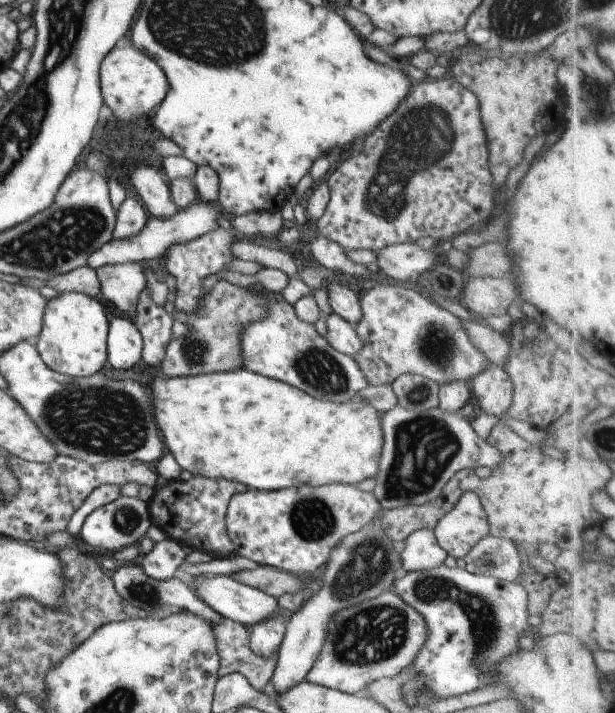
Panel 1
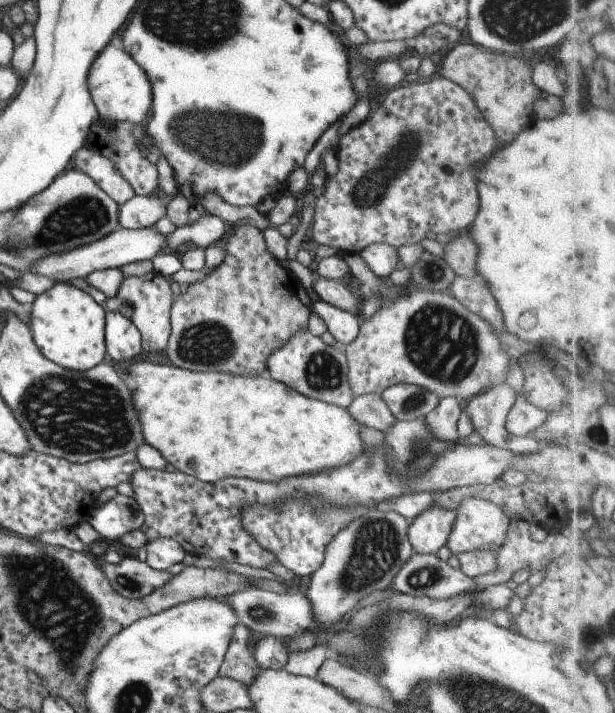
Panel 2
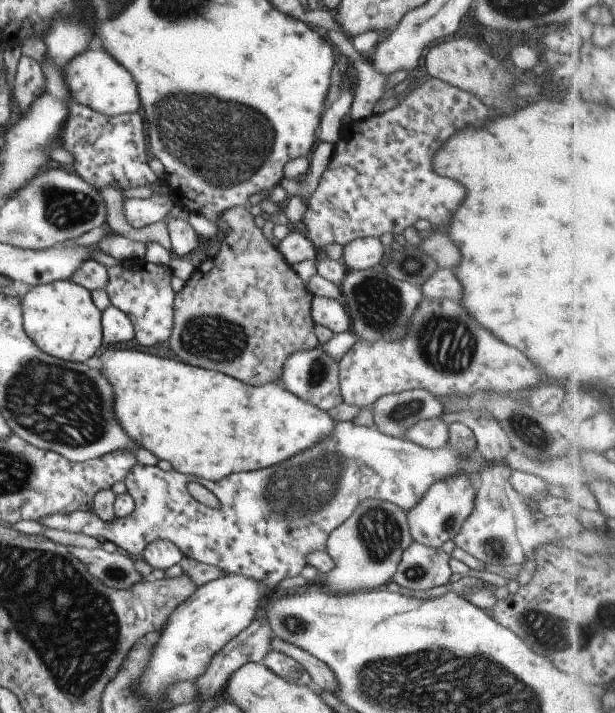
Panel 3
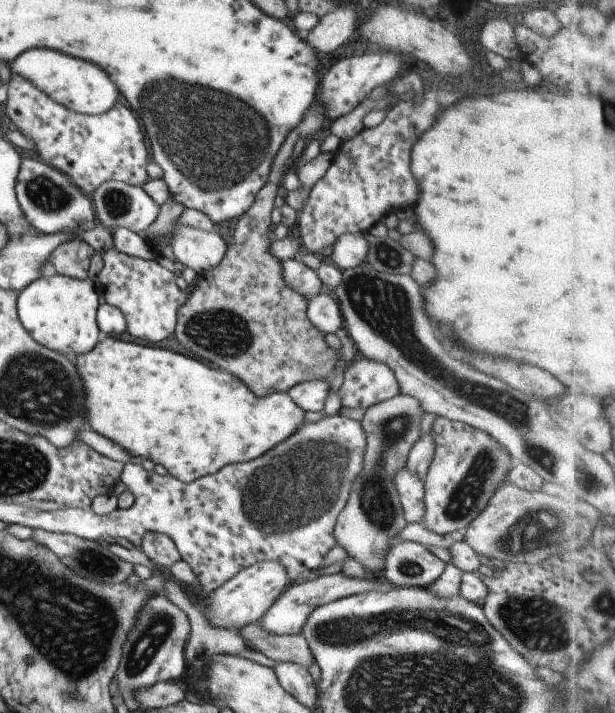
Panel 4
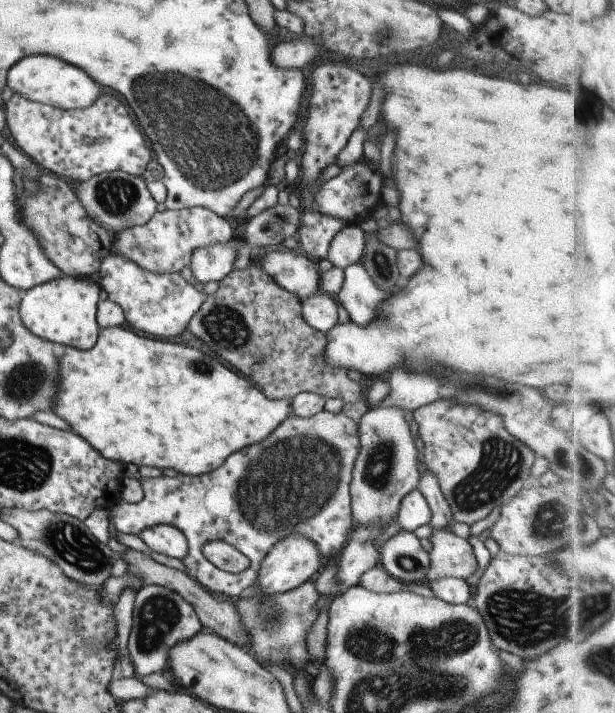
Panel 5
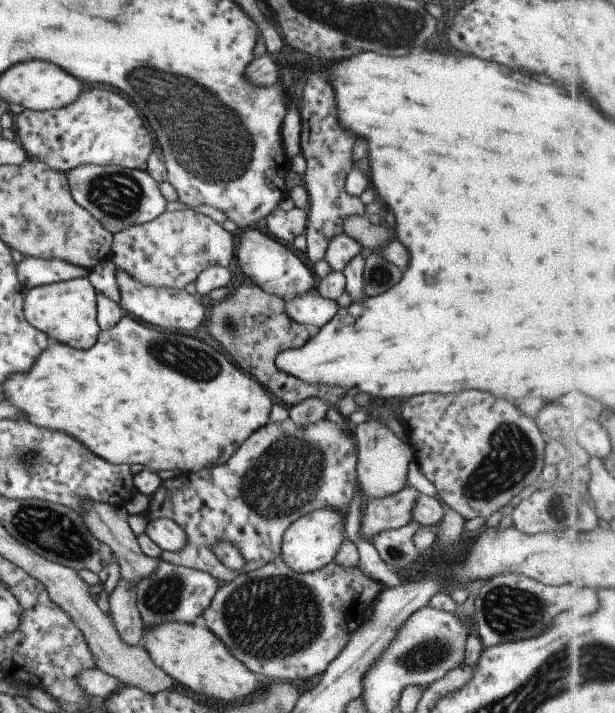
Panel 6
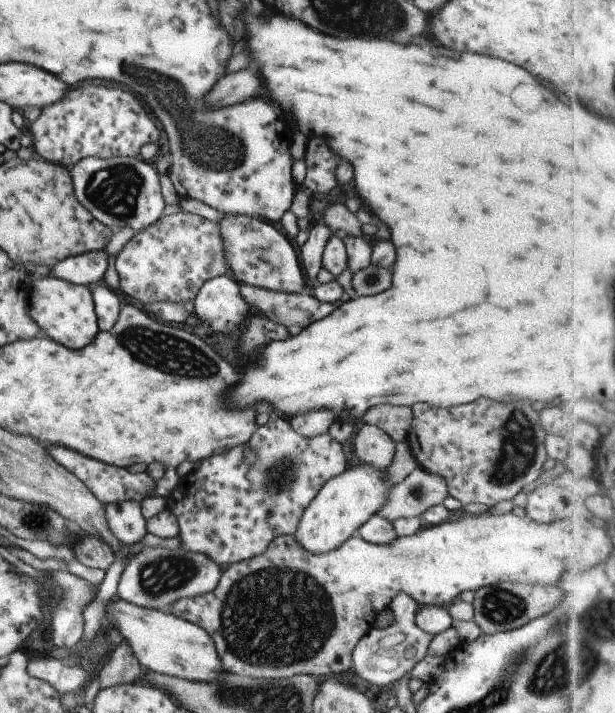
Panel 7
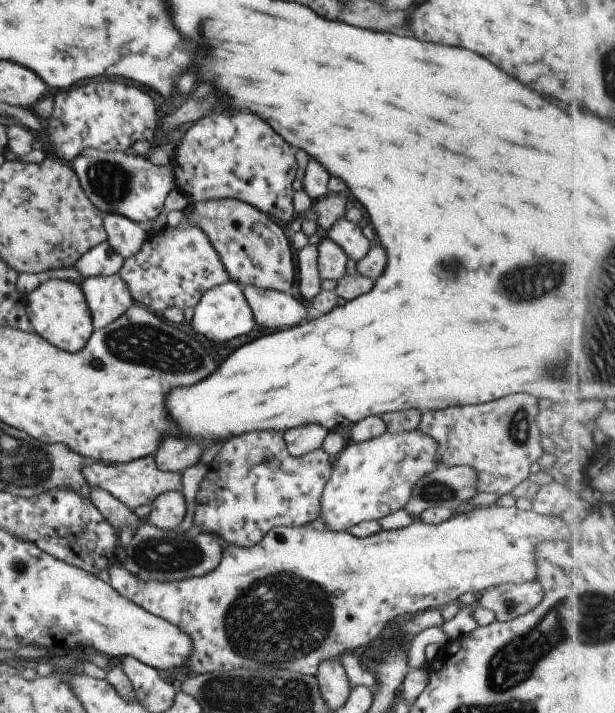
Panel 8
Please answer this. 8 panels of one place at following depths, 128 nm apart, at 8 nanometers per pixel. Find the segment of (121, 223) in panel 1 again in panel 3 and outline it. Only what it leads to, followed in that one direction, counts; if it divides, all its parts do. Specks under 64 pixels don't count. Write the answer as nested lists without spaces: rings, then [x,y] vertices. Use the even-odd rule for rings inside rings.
[[[121,192],[122,212],[127,224],[140,229],[162,219],[171,208],[168,197],[150,196],[146,199],[125,197]]]

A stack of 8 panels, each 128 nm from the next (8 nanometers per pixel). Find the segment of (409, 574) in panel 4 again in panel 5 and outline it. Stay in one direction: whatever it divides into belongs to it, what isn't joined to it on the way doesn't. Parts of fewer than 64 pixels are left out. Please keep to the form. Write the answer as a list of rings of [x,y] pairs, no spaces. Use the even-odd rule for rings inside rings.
[[[401,529],[383,542],[378,549],[379,566],[389,576],[400,581],[419,582],[424,580],[428,569],[428,554],[419,545],[412,532]]]

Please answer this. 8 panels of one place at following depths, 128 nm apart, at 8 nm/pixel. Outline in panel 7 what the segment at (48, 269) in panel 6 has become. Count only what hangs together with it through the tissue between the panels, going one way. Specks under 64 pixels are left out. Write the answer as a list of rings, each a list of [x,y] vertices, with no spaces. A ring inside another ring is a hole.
[[[104,250],[67,257],[50,268],[49,276],[91,288],[103,280],[108,255]]]

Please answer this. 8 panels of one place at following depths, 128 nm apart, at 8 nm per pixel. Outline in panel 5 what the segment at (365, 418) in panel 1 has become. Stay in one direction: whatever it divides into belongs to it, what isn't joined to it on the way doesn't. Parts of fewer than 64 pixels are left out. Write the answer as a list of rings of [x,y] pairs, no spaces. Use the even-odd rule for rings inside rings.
[[[111,327],[100,329],[96,336],[95,344],[89,350],[79,350],[73,347],[63,347],[62,353],[57,357],[57,380],[56,391],[52,396],[52,405],[50,410],[53,411],[61,420],[67,422],[73,432],[84,438],[91,448],[101,453],[106,459],[114,460],[122,464],[135,464],[135,466],[151,466],[151,468],[173,468],[179,475],[199,476],[224,463],[225,458],[231,454],[231,450],[241,450],[243,446],[251,446],[253,442],[261,442],[277,425],[283,422],[290,412],[290,401],[287,399],[270,399],[265,400],[265,396],[251,386],[249,382],[223,366],[215,356],[205,354],[197,348],[189,347],[179,342],[163,341],[158,339],[148,339],[147,336],[137,336],[135,332],[127,328]]]

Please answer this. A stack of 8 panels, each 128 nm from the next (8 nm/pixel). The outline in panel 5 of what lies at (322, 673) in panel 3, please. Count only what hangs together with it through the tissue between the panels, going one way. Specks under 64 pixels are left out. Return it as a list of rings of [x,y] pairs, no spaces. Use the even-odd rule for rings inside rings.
[[[125,547],[118,557],[127,564],[127,574],[137,576],[142,586],[161,585],[174,590],[179,596],[181,596],[181,598],[184,598],[189,604],[191,604],[201,625],[206,626],[216,635],[227,639],[230,643],[243,647],[246,650],[248,643],[246,642],[246,637],[242,631],[240,620],[236,615],[236,609],[233,608],[230,598],[217,596],[216,594],[208,592],[183,571],[158,563],[156,560],[153,560],[150,555],[145,555],[145,553]]]

